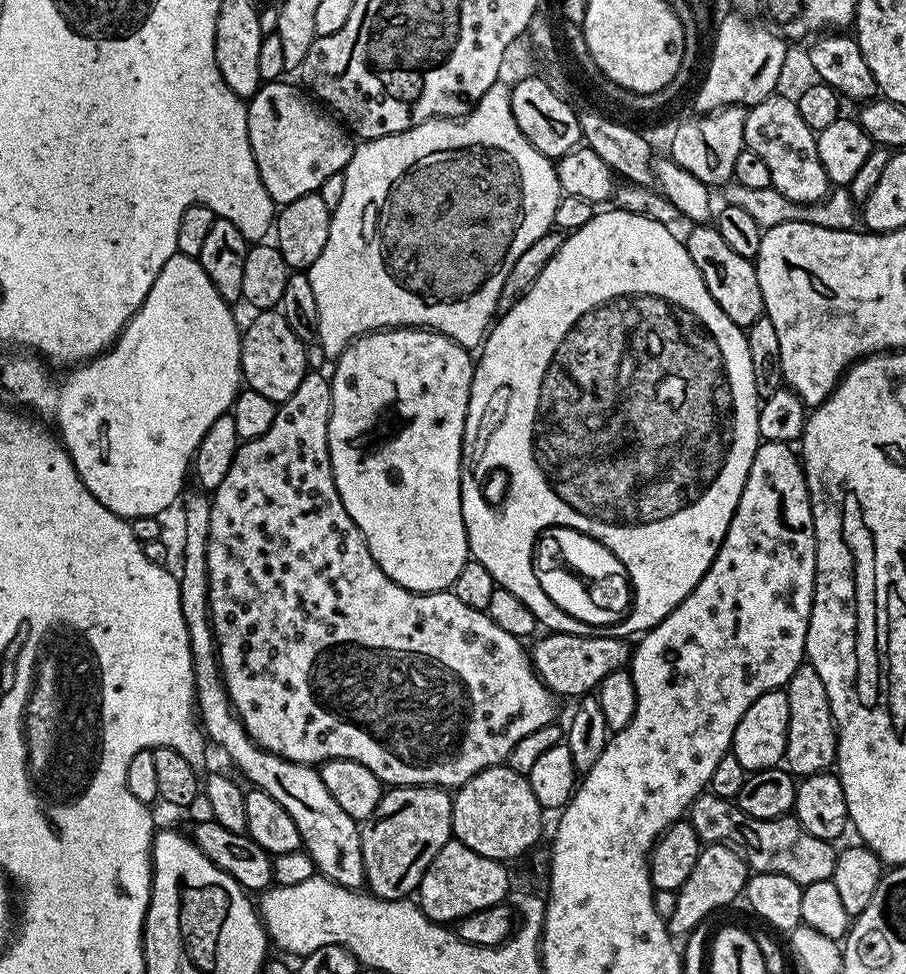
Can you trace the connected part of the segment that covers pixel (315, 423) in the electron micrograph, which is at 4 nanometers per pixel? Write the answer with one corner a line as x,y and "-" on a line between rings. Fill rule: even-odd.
315,370
309,371
305,375
304,381
298,386
298,390
294,390
292,397
277,407
274,426
270,426
270,430
266,434
262,434
262,438
245,440
241,443
236,450
236,457
230,466
230,471
226,474
226,478
222,478
222,486
218,486
216,491
211,493
212,509
210,510
210,538
208,539
208,605
212,615
212,629
216,631
216,652
220,655
220,672
224,676
224,685
228,691
228,697
232,699
232,706
235,708
237,716
240,717
240,721
244,723
244,729
250,734
252,741
260,748
265,748
266,751
272,752
276,756
286,758
290,762
313,766
319,766
326,760
357,760
362,762
362,766
366,766
366,770
374,770
376,777
388,786
431,786
455,790
462,787
465,782
474,778
482,770
503,765
507,761
508,755
516,749
518,742
522,742
522,738
526,734
534,734
534,730
553,723
557,719
556,703
558,703
558,697
556,693
549,692
548,687
540,681
540,677
537,676
536,670
532,666
529,653
526,648
520,645
523,644
521,637
506,634
506,630
502,630
502,626
495,624
487,612
467,608
451,590
427,594
411,592
409,588
398,586
398,582
390,579
382,570
382,566
378,566
378,562
374,562
374,558
364,541
364,535
358,530
354,518
350,518
350,514
346,514
346,506
342,506
342,498
338,494
338,486
334,482
332,463
328,453
328,423
330,422
331,409
332,385
329,377
325,373
323,376
322,373
315,372

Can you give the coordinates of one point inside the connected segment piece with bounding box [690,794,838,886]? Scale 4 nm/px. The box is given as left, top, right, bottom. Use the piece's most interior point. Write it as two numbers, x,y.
780,846

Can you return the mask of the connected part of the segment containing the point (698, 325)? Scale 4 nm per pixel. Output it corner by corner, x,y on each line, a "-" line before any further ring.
597,211
581,228
569,231
528,293
509,312
503,313
485,336
478,352
480,360
478,356
472,370
464,445
460,455
460,497
471,559
482,562
497,585
510,590
510,594
522,601
530,609
530,614
534,614
537,625
544,627
545,624
549,633
587,636
585,627
573,623
570,614
549,603
541,587
537,587
532,569
533,533
544,526
557,524
574,527
598,542
611,545
620,557
626,558
638,593
633,613
622,626
614,629
613,635
632,638
632,635
643,634
665,620
696,589
714,562
716,551
722,546
734,518
738,498
746,486
750,462
754,462
754,454
762,443
759,434
761,405
754,386
754,366
750,366
745,329
730,322
730,318
722,314
722,306
710,298
710,290
706,290
706,282
698,266
694,266
685,241
681,237
679,240
667,224
659,224
638,214
611,211

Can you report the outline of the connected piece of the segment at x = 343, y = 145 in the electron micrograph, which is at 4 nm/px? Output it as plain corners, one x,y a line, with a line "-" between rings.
261,83
260,89
247,101
248,133
252,153
258,166
258,174
270,198
280,206
294,202
294,198
302,198
311,192
319,192
322,182
326,182
330,174
338,174
348,167
354,151
354,144
349,133
319,103
309,99
299,87
296,89
292,84
282,83

